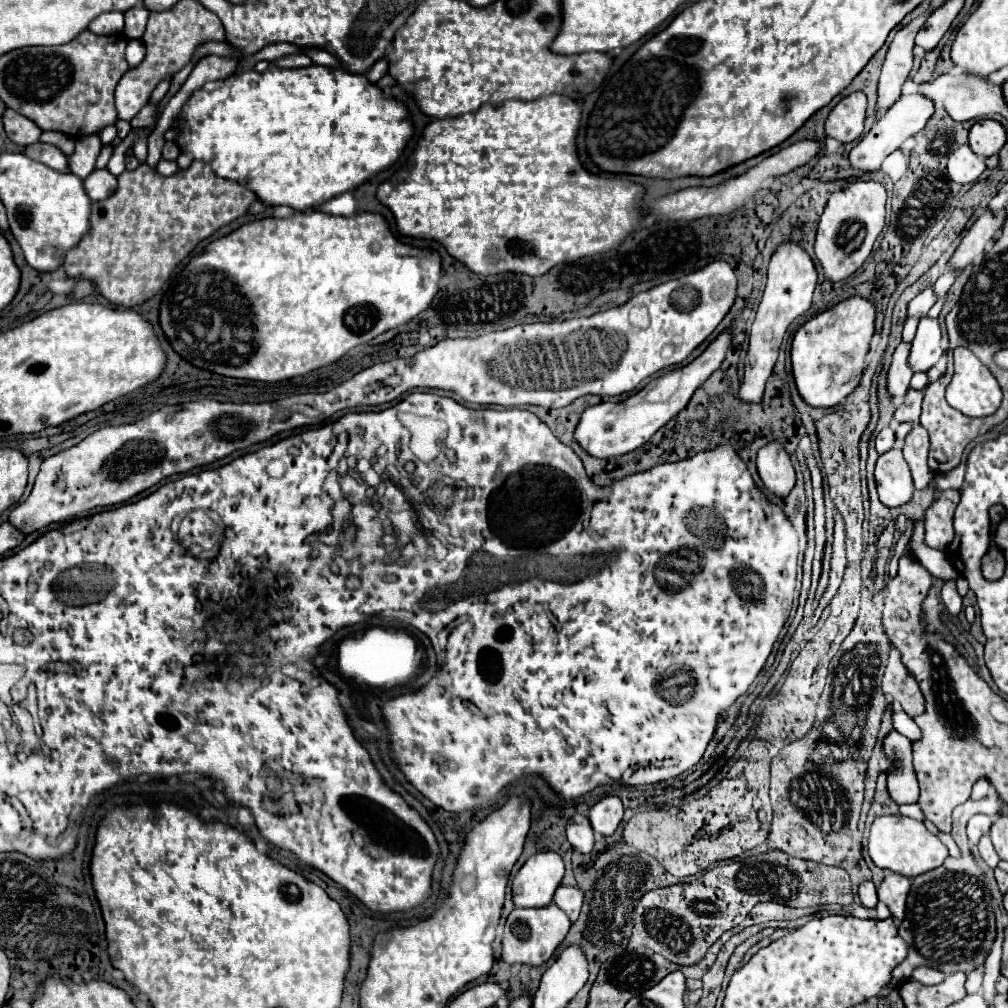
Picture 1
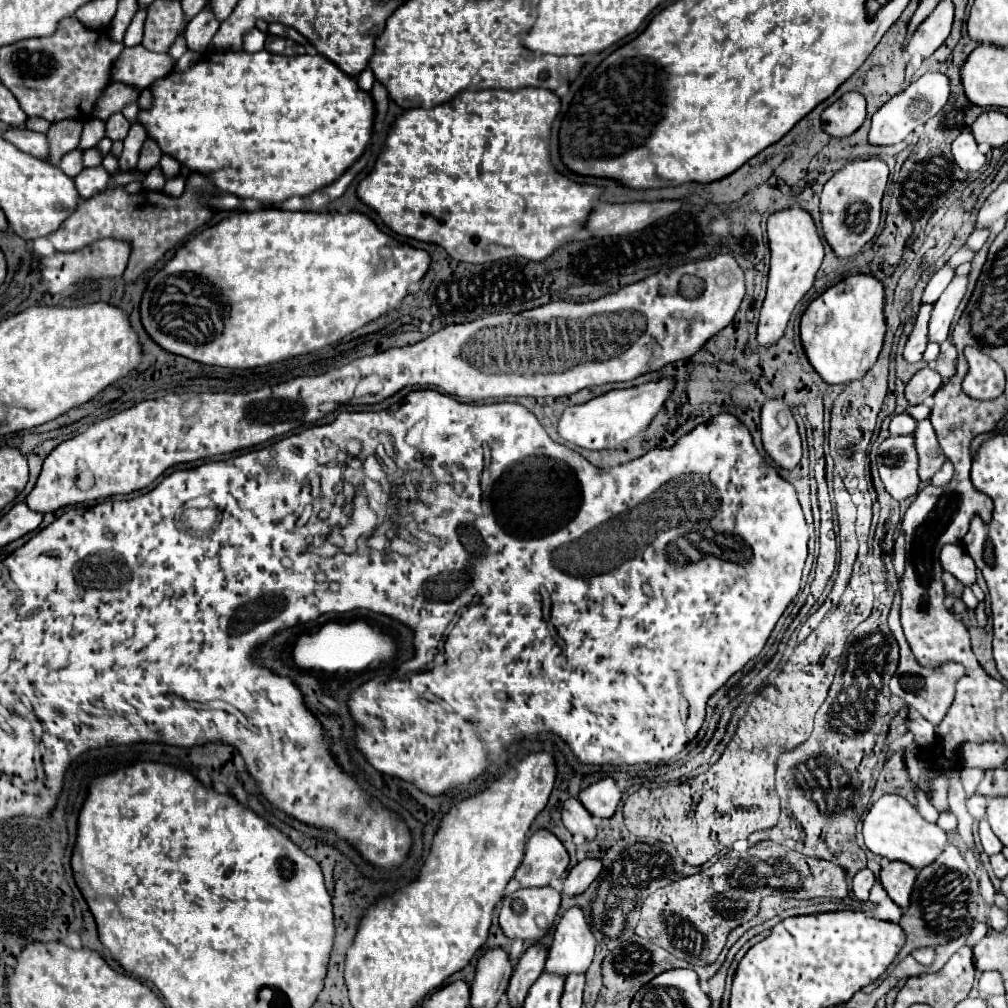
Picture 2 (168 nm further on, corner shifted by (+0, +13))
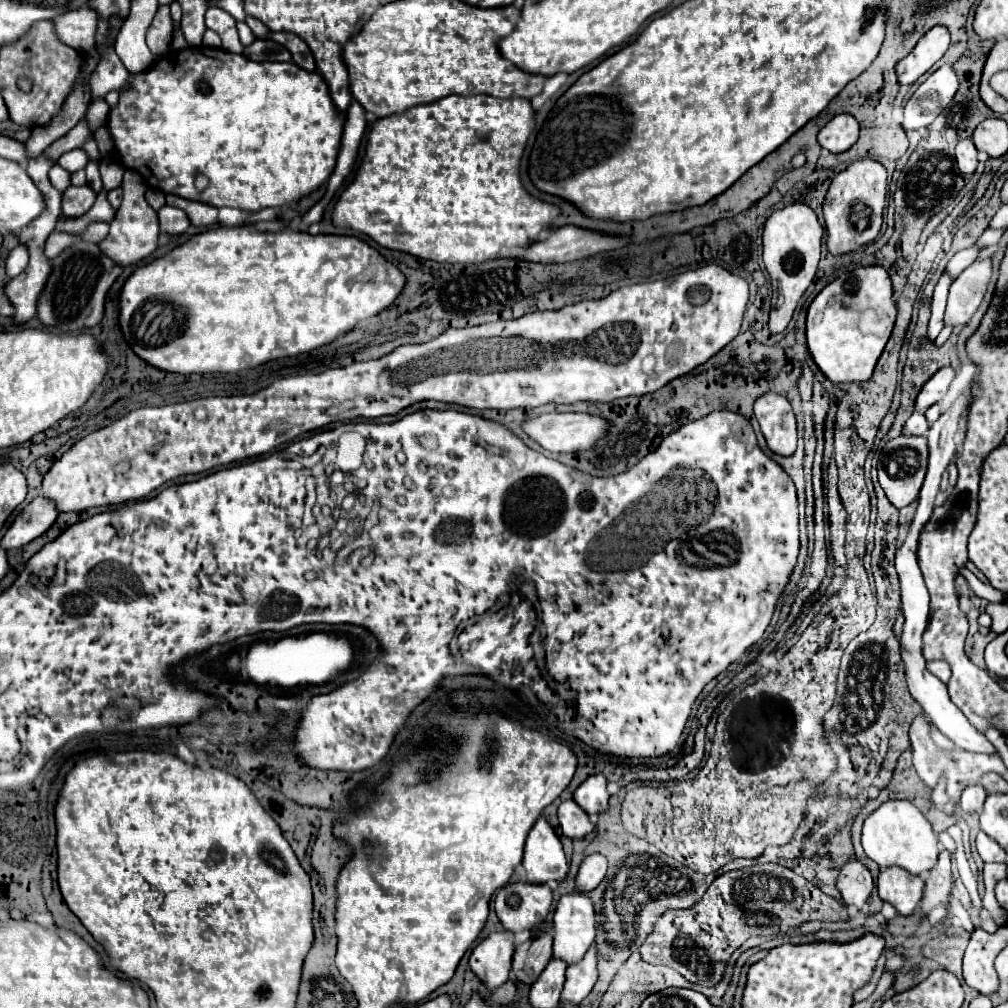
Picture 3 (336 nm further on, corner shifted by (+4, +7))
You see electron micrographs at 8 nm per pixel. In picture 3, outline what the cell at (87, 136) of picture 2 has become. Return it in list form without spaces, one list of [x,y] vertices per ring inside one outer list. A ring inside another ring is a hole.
[[[76,147],[76,149],[68,151],[68,153],[64,153],[64,155],[58,159],[58,163],[60,163],[60,167],[64,167],[66,171],[74,173],[74,171],[86,167],[88,155],[86,155],[86,151],[84,151],[82,147]]]

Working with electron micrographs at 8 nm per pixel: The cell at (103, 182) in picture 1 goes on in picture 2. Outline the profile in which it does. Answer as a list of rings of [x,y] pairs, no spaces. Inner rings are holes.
[[[100,165],[100,167],[92,167],[92,169],[84,169],[78,177],[74,177],[74,183],[76,183],[76,191],[82,199],[90,199],[94,197],[96,193],[104,191],[106,189],[106,183],[108,183],[110,175],[106,173],[106,169]]]

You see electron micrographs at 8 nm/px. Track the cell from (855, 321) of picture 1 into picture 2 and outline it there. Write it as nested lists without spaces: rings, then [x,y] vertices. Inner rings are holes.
[[[864,273],[850,275],[828,287],[808,305],[800,323],[804,351],[818,375],[830,385],[846,385],[854,379],[862,379],[876,363],[882,351],[884,335],[884,285],[880,279]]]

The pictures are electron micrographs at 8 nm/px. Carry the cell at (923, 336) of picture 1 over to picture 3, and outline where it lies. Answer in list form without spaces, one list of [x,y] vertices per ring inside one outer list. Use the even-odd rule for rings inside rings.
[[[986,259],[980,263],[972,263],[958,275],[958,279],[954,279],[948,291],[944,327],[964,325],[974,315],[986,291],[990,271],[992,271],[990,259]]]

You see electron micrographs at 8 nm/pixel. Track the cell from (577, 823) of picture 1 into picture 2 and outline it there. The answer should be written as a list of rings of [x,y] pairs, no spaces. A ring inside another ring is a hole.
[[[570,797],[570,799],[564,801],[564,805],[562,805],[562,823],[570,833],[582,833],[586,839],[596,837],[594,819],[576,797]]]

